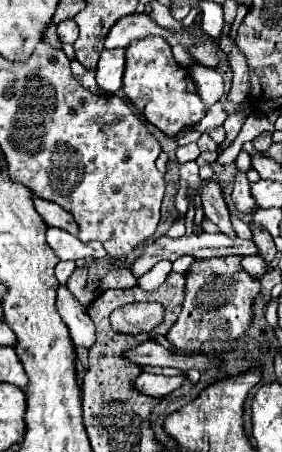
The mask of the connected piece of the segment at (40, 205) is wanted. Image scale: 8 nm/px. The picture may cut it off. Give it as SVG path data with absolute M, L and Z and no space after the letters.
M33 197L35 199L35 209L39 211L39 215L43 217L43 221L49 225L49 227L59 227L63 231L69 231L73 235L79 233L79 225L75 223L75 219L63 209L59 207L57 203L53 201L43 201L39 197Z

